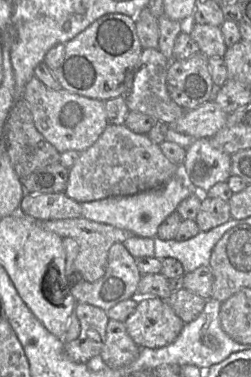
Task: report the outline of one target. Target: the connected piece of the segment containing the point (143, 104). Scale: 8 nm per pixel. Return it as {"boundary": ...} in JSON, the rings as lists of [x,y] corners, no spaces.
{"boundary":[[[156,48],[143,49],[137,66],[125,79],[124,98],[130,112],[140,112],[166,124],[173,124],[185,113],[167,91],[166,74],[171,61]]]}

